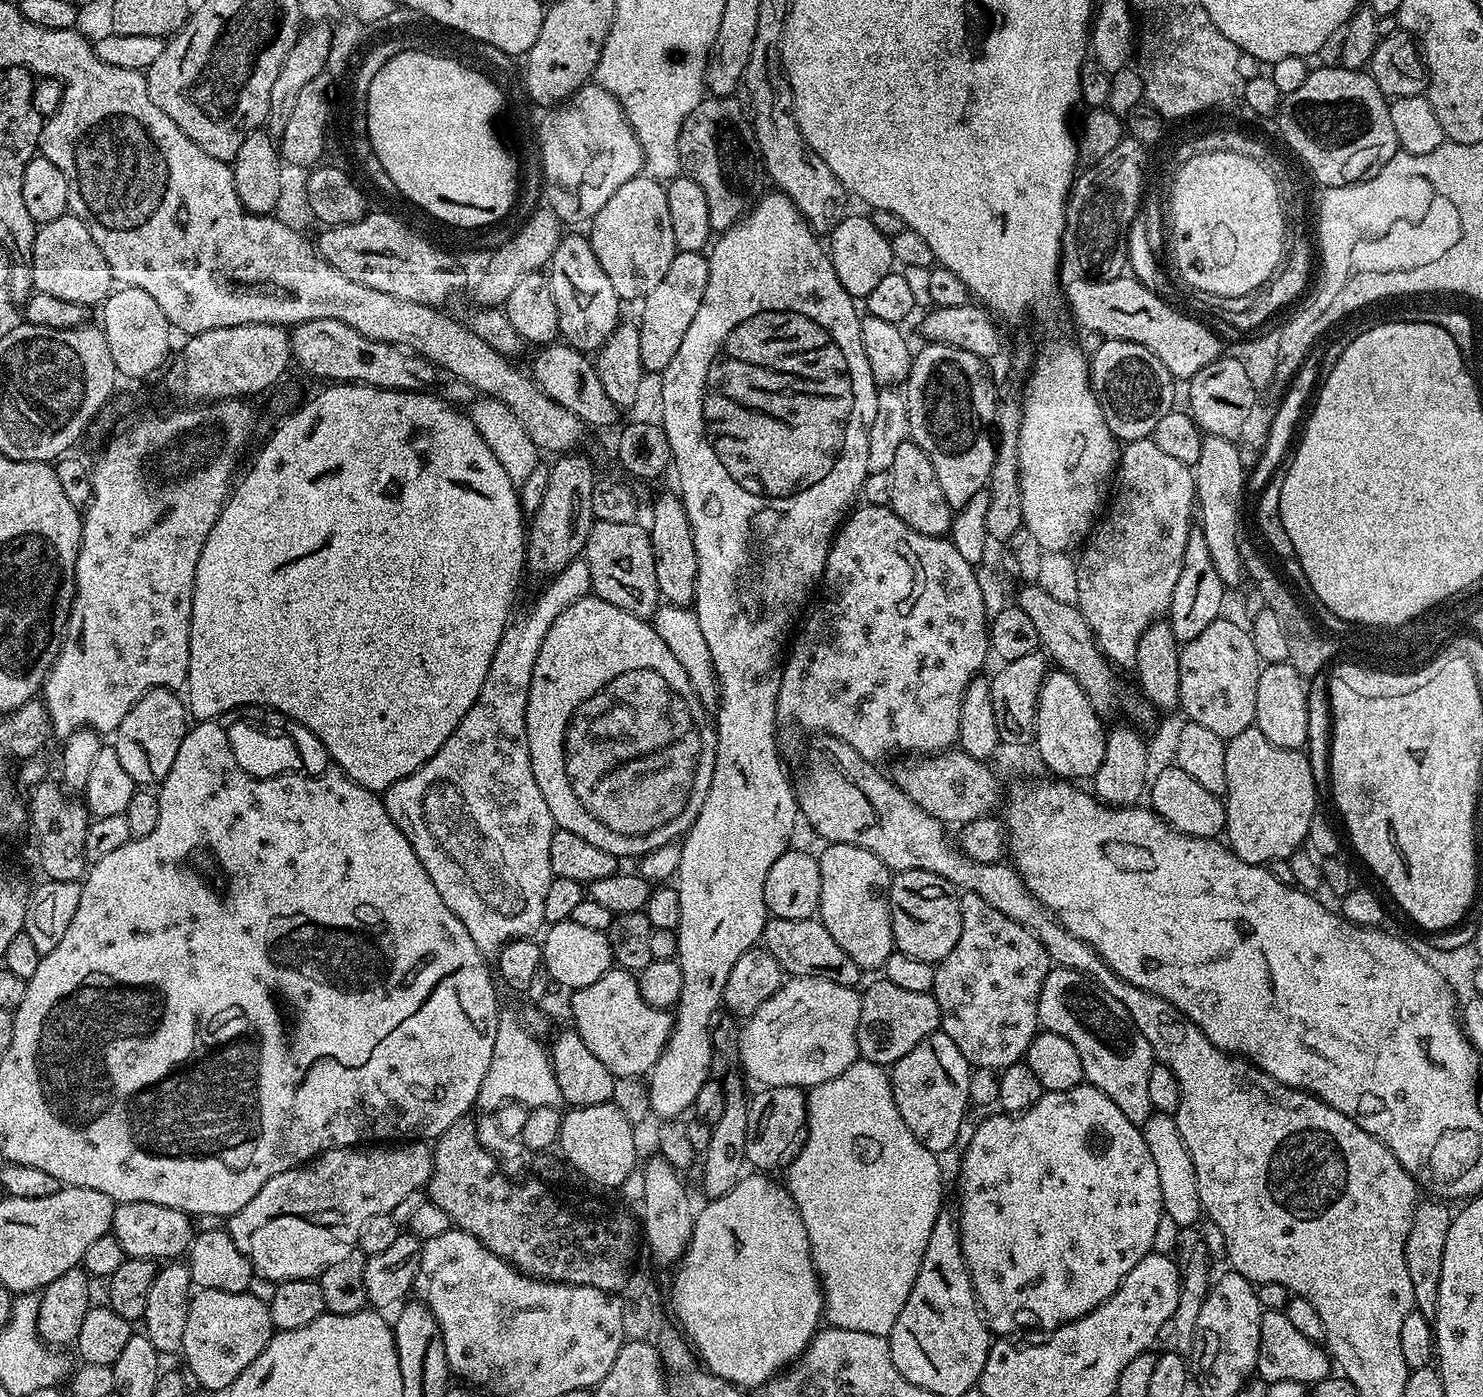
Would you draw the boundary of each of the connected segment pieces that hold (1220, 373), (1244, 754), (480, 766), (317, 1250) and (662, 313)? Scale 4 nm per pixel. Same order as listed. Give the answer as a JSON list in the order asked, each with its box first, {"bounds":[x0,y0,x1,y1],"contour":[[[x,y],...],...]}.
[{"bounds":[1187,354,1255,442],"contour":[[[1229,354],[1221,355],[1219,360],[1210,362],[1210,366],[1202,366],[1198,374],[1187,381],[1187,411],[1201,433],[1218,438],[1226,438],[1233,442],[1239,441],[1244,435],[1246,418],[1249,417],[1255,400],[1254,389],[1250,386],[1249,375],[1240,360]]]},{"bounds":[1226,726,1318,865],"contour":[[[1255,726],[1242,730],[1226,743],[1226,843],[1242,862],[1271,865],[1273,860],[1292,860],[1295,852],[1305,847],[1310,822],[1318,815],[1318,789],[1310,762],[1303,751],[1274,746]]]},{"bounds":[382,558,592,954],"contour":[[[584,558],[571,560],[562,571],[557,572],[545,584],[548,585],[533,598],[532,605],[520,617],[517,615],[504,629],[502,638],[498,642],[498,650],[494,650],[494,662],[490,662],[486,682],[474,706],[470,706],[462,722],[458,722],[454,734],[450,734],[450,738],[442,742],[440,749],[421,768],[414,770],[414,774],[394,782],[394,786],[390,786],[382,793],[382,808],[388,813],[388,819],[394,821],[398,830],[402,830],[402,834],[406,834],[406,842],[414,846],[414,854],[418,854],[418,862],[422,862],[426,874],[430,874],[430,882],[434,882],[438,894],[442,894],[442,902],[446,902],[446,906],[454,910],[462,926],[466,926],[470,938],[474,938],[474,946],[478,946],[478,950],[485,954],[499,953],[500,949],[510,941],[523,940],[536,934],[532,932],[541,931],[546,910],[546,890],[550,890],[554,879],[550,870],[550,838],[554,838],[558,829],[550,814],[550,806],[546,806],[546,798],[542,798],[542,790],[538,790],[538,782],[534,782],[534,770],[530,766],[530,746],[526,738],[526,702],[530,694],[530,678],[534,674],[534,662],[538,662],[538,650],[542,650],[546,630],[550,630],[550,626],[554,624],[554,618],[558,618],[558,614],[562,614],[566,606],[570,606],[575,600],[592,592],[590,570],[587,568],[586,560]]]},{"bounds":[244,1214,351,1282],"contour":[[[306,1214],[306,1222],[284,1218],[251,1231],[250,1242],[247,1243],[244,1253],[246,1258],[252,1261],[253,1269],[264,1279],[273,1282],[306,1280],[319,1277],[328,1264],[345,1255],[351,1247],[351,1242],[332,1238],[330,1223],[319,1221],[318,1224],[312,1224],[312,1217],[312,1214]]]},{"bounds":[638,252,708,374],"contour":[[[677,252],[662,282],[658,282],[658,286],[654,286],[654,290],[644,297],[639,305],[638,350],[642,354],[645,373],[663,374],[666,366],[670,366],[674,354],[678,354],[678,346],[682,346],[682,337],[690,322],[694,322],[694,314],[698,314],[698,306],[702,306],[702,294],[706,294],[707,281],[708,258],[704,252]]]}]

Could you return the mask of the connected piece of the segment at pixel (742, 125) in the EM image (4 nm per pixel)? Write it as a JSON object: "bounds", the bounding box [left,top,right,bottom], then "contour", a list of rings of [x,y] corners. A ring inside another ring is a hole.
{"bounds":[678,95,762,234],"contour":[[[709,95],[701,100],[698,106],[694,106],[686,122],[682,122],[682,130],[678,134],[678,158],[683,175],[694,178],[694,182],[698,182],[698,186],[702,186],[702,191],[706,193],[706,206],[710,209],[710,226],[716,234],[728,231],[739,220],[744,219],[761,191],[762,161],[760,149],[756,147],[756,132],[752,129],[745,105],[740,105],[736,100],[738,99],[735,95]]]}

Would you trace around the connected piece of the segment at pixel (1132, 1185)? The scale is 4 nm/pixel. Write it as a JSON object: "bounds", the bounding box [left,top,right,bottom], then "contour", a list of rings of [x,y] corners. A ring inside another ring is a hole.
{"bounds":[958,1082,1164,1338],"contour":[[[1082,1082],[1070,1090],[1045,1092],[1044,1096],[1038,1098],[1038,1102],[1034,1102],[1034,1106],[1030,1106],[1025,1112],[995,1115],[986,1117],[973,1130],[972,1137],[969,1138],[968,1145],[964,1148],[964,1157],[960,1160],[958,1235],[960,1238],[960,1255],[964,1257],[964,1264],[968,1267],[968,1273],[972,1279],[972,1290],[976,1293],[976,1299],[983,1311],[989,1333],[995,1334],[1000,1338],[1012,1338],[1015,1337],[1016,1328],[1048,1328],[1047,1330],[1055,1330],[1063,1324],[1069,1324],[1071,1320],[1081,1320],[1083,1316],[1090,1314],[1090,1310],[1094,1310],[1102,1302],[1106,1302],[1106,1298],[1110,1298],[1120,1289],[1120,1283],[1126,1278],[1126,1274],[1130,1274],[1130,1270],[1134,1270],[1134,1266],[1138,1266],[1138,1262],[1142,1262],[1142,1258],[1153,1251],[1158,1239],[1155,1231],[1158,1227],[1160,1216],[1164,1214],[1164,1203],[1162,1202],[1162,1185],[1158,1183],[1158,1166],[1154,1166],[1154,1157],[1150,1155],[1150,1150],[1146,1146],[1143,1131],[1137,1125],[1132,1124],[1130,1118],[1126,1118],[1126,1114],[1122,1114],[1122,1110],[1118,1110],[1118,1106],[1114,1106],[1114,1102],[1110,1102],[1110,1098],[1106,1098],[1106,1094],[1102,1094],[1102,1090],[1098,1090],[1093,1084]]]}

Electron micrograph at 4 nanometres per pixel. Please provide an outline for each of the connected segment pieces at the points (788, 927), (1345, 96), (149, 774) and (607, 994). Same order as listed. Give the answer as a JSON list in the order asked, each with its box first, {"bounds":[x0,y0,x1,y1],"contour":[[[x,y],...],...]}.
[{"bounds":[762,918,862,988],"contour":[[[772,918],[764,926],[762,937],[763,947],[768,949],[770,954],[784,969],[789,977],[793,976],[813,976],[822,978],[830,982],[838,982],[847,988],[856,988],[859,985],[862,969],[838,942],[834,942],[834,937],[830,935],[830,930],[820,919],[803,920],[802,918]]]},{"bounds":[1278,67,1398,188],"contour":[[[1313,67],[1306,82],[1302,82],[1298,90],[1281,99],[1278,113],[1280,136],[1288,143],[1287,151],[1292,151],[1291,155],[1303,164],[1311,179],[1316,179],[1324,188],[1356,184],[1386,162],[1390,162],[1390,158],[1394,158],[1398,151],[1394,126],[1390,123],[1390,100],[1378,86],[1378,82],[1374,82],[1374,78],[1367,71],[1335,67]]]},{"bounds":[114,688,190,786],"contour":[[[151,688],[146,695],[138,698],[138,702],[134,702],[130,714],[126,714],[126,718],[122,718],[122,722],[116,727],[114,747],[118,759],[126,769],[126,774],[130,774],[130,778],[138,786],[156,786],[163,782],[166,774],[170,774],[170,766],[174,766],[174,758],[178,754],[178,746],[182,746],[182,738],[186,738],[190,727],[190,713],[185,701],[176,696],[179,695],[170,688]]]},{"bounds":[571,966,673,1077],"contour":[[[613,966],[608,969],[598,982],[590,982],[590,986],[582,986],[571,993],[572,996],[572,1020],[571,1027],[586,1042],[587,1048],[606,1066],[606,1070],[612,1072],[613,1077],[634,1076],[643,1077],[651,1073],[652,1067],[658,1062],[662,1050],[672,1033],[673,1017],[667,1011],[650,1006],[646,998],[638,990],[638,979],[626,968]]]}]

